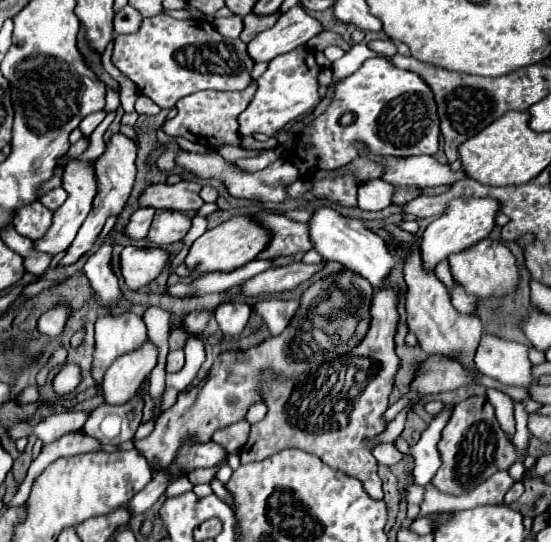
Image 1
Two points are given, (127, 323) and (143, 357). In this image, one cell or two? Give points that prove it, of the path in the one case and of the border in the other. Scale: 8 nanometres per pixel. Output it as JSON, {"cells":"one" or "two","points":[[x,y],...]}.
{"cells":"two","points":[[101,385],[106,370],[109,370],[109,367],[116,358],[122,357],[124,354],[132,352],[132,350],[137,350],[150,340]]}

